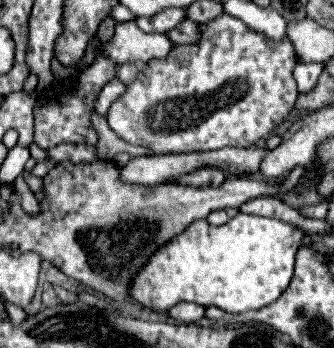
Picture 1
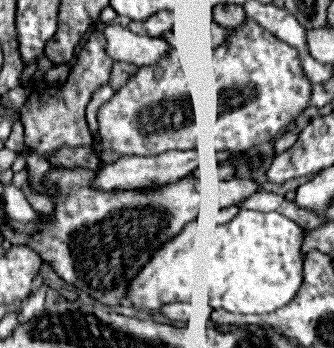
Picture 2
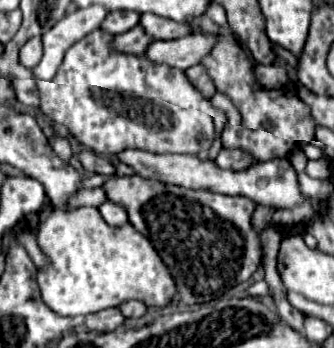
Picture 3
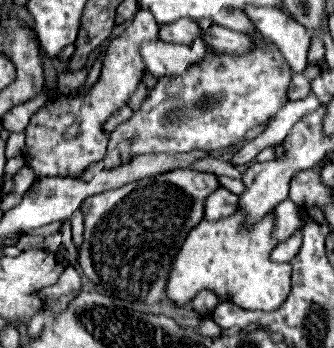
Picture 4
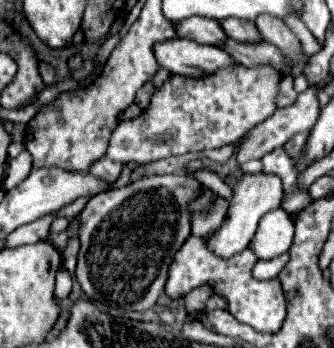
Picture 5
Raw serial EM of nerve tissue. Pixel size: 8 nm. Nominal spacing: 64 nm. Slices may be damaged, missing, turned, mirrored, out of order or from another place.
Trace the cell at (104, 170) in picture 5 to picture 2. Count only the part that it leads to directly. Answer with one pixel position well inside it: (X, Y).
(65, 157)

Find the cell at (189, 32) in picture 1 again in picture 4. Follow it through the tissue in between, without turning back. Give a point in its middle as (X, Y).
(222, 41)

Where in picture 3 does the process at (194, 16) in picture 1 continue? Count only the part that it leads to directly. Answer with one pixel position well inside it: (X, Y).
(121, 22)

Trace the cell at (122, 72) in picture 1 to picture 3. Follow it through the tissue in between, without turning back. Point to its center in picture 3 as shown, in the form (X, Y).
(202, 81)

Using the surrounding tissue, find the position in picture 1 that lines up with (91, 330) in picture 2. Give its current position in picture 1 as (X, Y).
(107, 329)

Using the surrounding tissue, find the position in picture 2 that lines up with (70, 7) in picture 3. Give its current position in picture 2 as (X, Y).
(285, 4)

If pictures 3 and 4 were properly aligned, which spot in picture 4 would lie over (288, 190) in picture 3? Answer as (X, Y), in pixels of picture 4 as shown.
(38, 206)

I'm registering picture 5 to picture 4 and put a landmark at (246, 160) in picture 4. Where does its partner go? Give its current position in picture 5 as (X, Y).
(239, 166)

